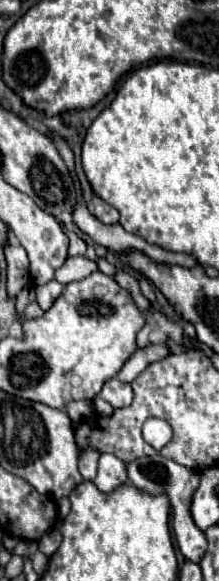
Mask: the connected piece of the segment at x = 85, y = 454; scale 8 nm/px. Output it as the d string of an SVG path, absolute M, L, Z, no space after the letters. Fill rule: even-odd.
M90 448L80 450L80 456L78 456L78 468L80 468L80 474L82 474L84 480L94 480L98 456L100 456L98 450L90 450Z

